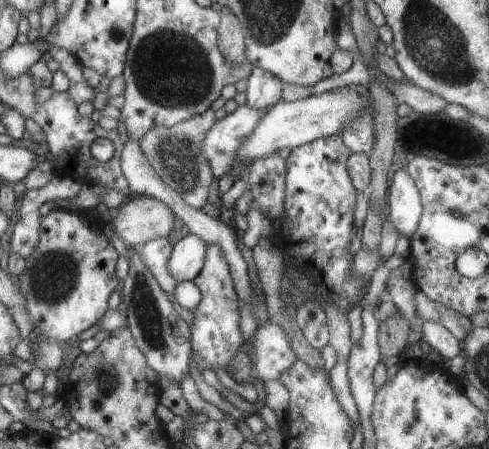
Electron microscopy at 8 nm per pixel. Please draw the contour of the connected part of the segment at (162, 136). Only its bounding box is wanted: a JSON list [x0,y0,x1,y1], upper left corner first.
[139,108,215,208]

